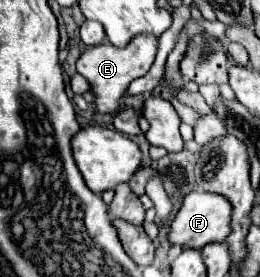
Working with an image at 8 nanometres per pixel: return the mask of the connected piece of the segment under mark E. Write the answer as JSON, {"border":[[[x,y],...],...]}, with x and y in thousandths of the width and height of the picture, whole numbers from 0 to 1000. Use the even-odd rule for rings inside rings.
{"border":[[[523,130],[492,173],[446,173],[431,159],[385,159],[385,173],[331,173],[331,188],[300,209],[292,253],[338,289],[346,325],[362,332],[369,404],[377,412],[446,412],[462,397],[462,361],[492,325],[500,296],[569,267],[577,238],[592,231],[608,144],[585,130]]]}

